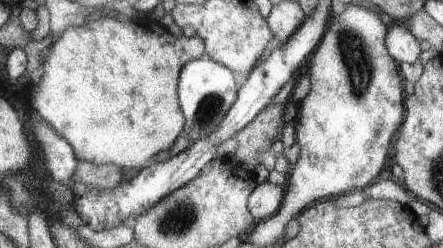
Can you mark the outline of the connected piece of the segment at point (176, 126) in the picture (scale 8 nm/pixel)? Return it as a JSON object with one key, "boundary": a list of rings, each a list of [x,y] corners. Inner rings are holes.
{"boundary":[[[99,16],[99,18],[91,18],[87,24],[83,24],[81,28],[67,28],[59,40],[55,40],[49,48],[49,54],[43,58],[43,74],[39,84],[31,86],[31,96],[27,96],[31,108],[39,114],[39,118],[43,120],[43,124],[51,126],[61,138],[65,138],[65,142],[69,142],[69,146],[73,146],[73,152],[77,156],[79,162],[87,162],[87,164],[95,164],[95,166],[119,166],[123,170],[141,170],[145,168],[157,154],[167,152],[177,138],[183,134],[183,126],[185,126],[185,116],[179,110],[179,100],[177,100],[177,84],[179,84],[179,74],[185,68],[185,64],[189,64],[191,60],[201,60],[205,54],[205,44],[201,38],[187,38],[187,36],[179,36],[175,38],[173,34],[169,34],[165,28],[161,26],[151,26],[151,30],[147,30],[145,26],[139,26],[135,22],[117,22],[113,18],[107,16]]]}

